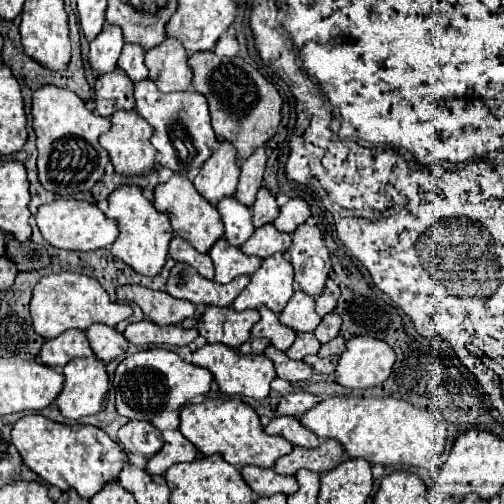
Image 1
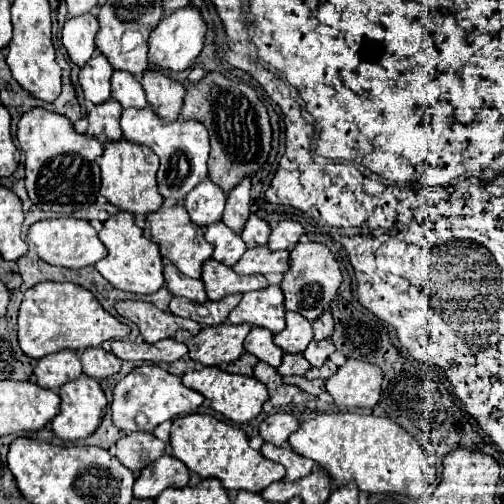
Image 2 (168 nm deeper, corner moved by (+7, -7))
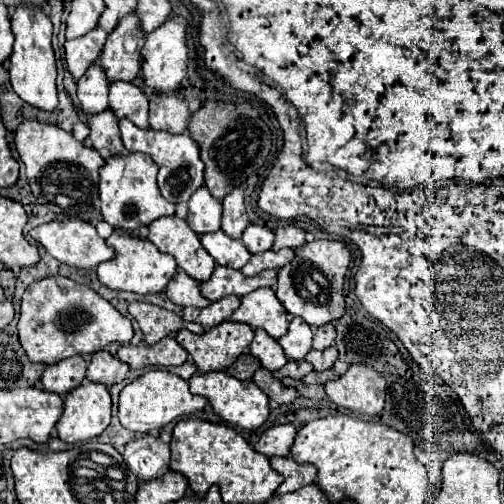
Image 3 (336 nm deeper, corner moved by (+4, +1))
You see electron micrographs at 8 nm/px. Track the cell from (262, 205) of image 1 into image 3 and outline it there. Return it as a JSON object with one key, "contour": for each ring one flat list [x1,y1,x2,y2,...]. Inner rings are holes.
{"contour":[[250,224,244,234,242,234,242,244,248,248,250,254,260,254,272,248,274,244,274,232,264,228,264,226,256,226]]}

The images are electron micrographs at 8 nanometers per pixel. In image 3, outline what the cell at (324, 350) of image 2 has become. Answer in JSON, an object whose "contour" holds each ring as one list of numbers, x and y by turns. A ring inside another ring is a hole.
{"contour":[[330,346,330,348,326,348,326,350,310,350,308,356,306,356,306,360,314,366,316,372,330,370,330,368,334,366,336,358,338,358,338,352,336,352,334,346]]}

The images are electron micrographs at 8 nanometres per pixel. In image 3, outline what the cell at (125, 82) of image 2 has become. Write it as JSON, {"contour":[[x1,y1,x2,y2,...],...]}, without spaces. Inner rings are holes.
{"contour":[[112,82,108,106,118,120,128,118,142,130,148,130,148,98,132,82]]}

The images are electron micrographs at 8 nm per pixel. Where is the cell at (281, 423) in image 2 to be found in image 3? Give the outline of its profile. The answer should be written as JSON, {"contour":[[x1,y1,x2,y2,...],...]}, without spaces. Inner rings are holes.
{"contour":[[278,424,278,426,268,428,260,436,260,440,254,446,254,450,264,454,266,458,290,456,290,448,292,448,294,438,296,438,296,428,292,424]]}

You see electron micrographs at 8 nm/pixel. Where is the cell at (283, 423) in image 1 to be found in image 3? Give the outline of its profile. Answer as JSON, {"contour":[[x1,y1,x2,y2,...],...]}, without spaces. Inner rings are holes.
{"contour":[[290,456,288,458,270,458,270,464,276,472,280,472,280,476,284,476,284,482,276,490,276,496,294,492,316,480,316,468,312,464,298,464]]}

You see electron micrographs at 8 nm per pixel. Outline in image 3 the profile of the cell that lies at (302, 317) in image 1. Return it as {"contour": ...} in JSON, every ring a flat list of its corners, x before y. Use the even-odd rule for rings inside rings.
{"contour":[[292,318,288,332,278,342,284,348,284,354,288,360,300,362,312,348,312,328,304,320]]}

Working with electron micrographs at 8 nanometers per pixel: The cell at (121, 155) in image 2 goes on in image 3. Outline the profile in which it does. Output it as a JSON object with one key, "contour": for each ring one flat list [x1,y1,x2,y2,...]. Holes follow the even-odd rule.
{"contour":[[128,154,128,156,112,156,100,168,100,214,102,218,118,230,134,234,140,226,148,226,150,222,172,216,174,204,168,204,156,184,158,168,146,154]]}

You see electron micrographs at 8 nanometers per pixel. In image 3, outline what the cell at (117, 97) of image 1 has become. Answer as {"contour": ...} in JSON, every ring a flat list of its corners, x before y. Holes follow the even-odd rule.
{"contour":[[110,110,90,116,88,126,90,126,88,140,90,140,92,148,98,148,98,152,108,150,110,156,126,156,128,154,128,150,124,148,124,144,120,140,118,120]]}

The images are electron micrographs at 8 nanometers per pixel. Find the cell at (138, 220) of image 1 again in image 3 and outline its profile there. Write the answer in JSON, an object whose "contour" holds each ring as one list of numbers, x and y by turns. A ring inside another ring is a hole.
{"contour":[[114,230,114,234,106,240,110,248,116,250,116,258,98,266,98,280,110,290,124,290,136,294,156,294,164,292,178,266,176,260,168,254,162,254,148,240,140,240,136,234,126,234,124,230]]}

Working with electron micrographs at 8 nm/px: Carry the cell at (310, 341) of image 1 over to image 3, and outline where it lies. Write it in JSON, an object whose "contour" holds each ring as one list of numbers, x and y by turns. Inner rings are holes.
{"contour":[[302,360,302,362,286,362,286,366,284,368,280,368,280,370,276,370,276,374,274,374,274,378,278,378,278,380,282,380,282,378,294,378,294,380,302,380,306,374,310,374,312,372,312,364,308,364,306,360]]}

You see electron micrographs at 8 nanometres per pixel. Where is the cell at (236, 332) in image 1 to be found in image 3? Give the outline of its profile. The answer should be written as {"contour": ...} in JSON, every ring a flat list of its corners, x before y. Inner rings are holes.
{"contour":[[222,322,204,334,192,334,188,330,180,330,176,334,176,342,190,354,198,372,214,372,226,370,240,354,246,352,254,338,254,330,248,324,240,322]]}

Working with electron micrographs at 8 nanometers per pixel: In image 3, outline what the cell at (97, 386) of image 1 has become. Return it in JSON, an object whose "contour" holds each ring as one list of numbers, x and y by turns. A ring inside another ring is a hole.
{"contour":[[84,382,64,400,64,414,56,424,60,440,76,444,100,436,112,418,112,400,104,384]]}

